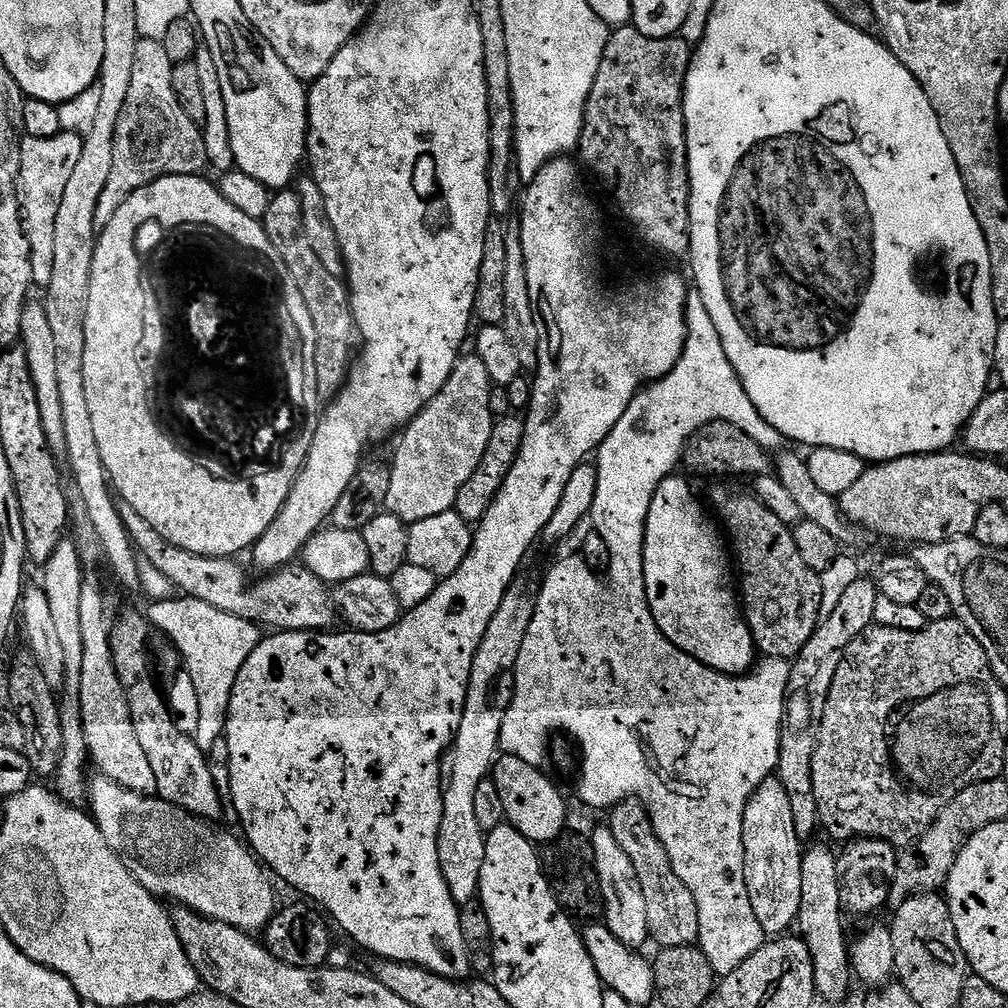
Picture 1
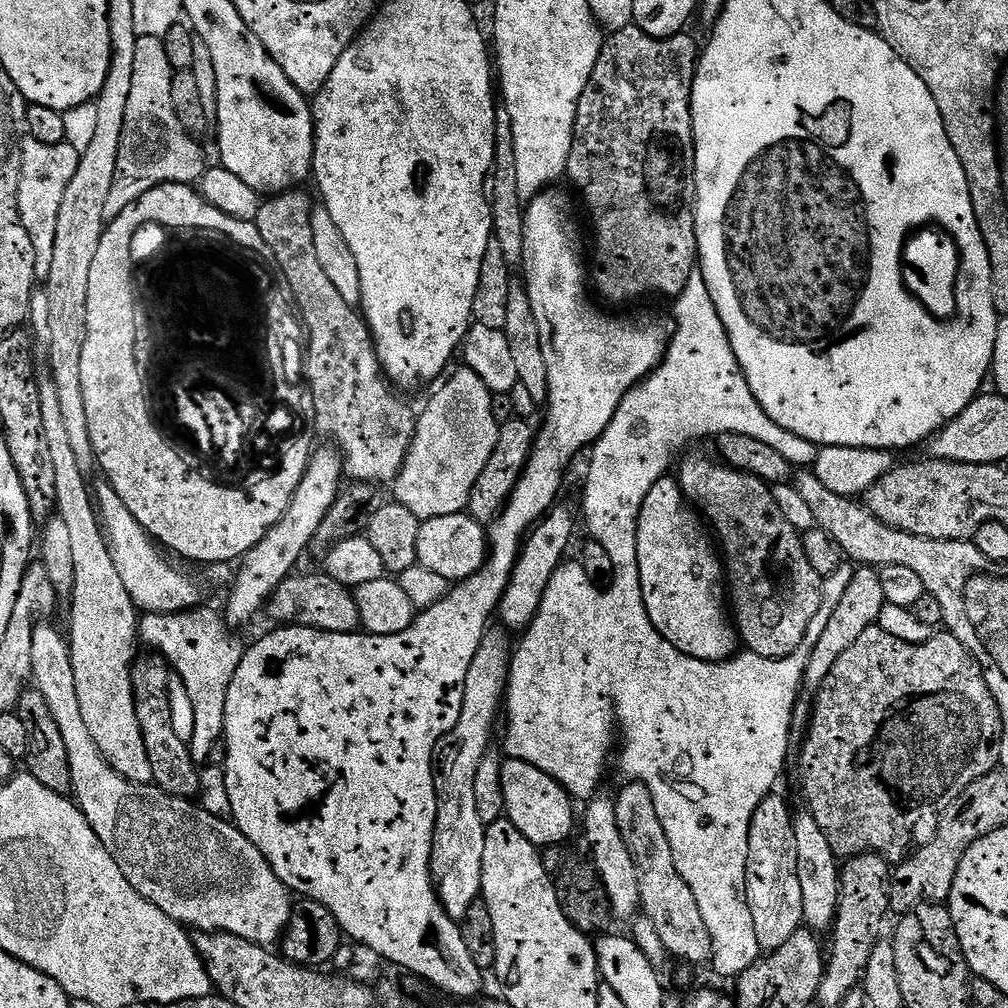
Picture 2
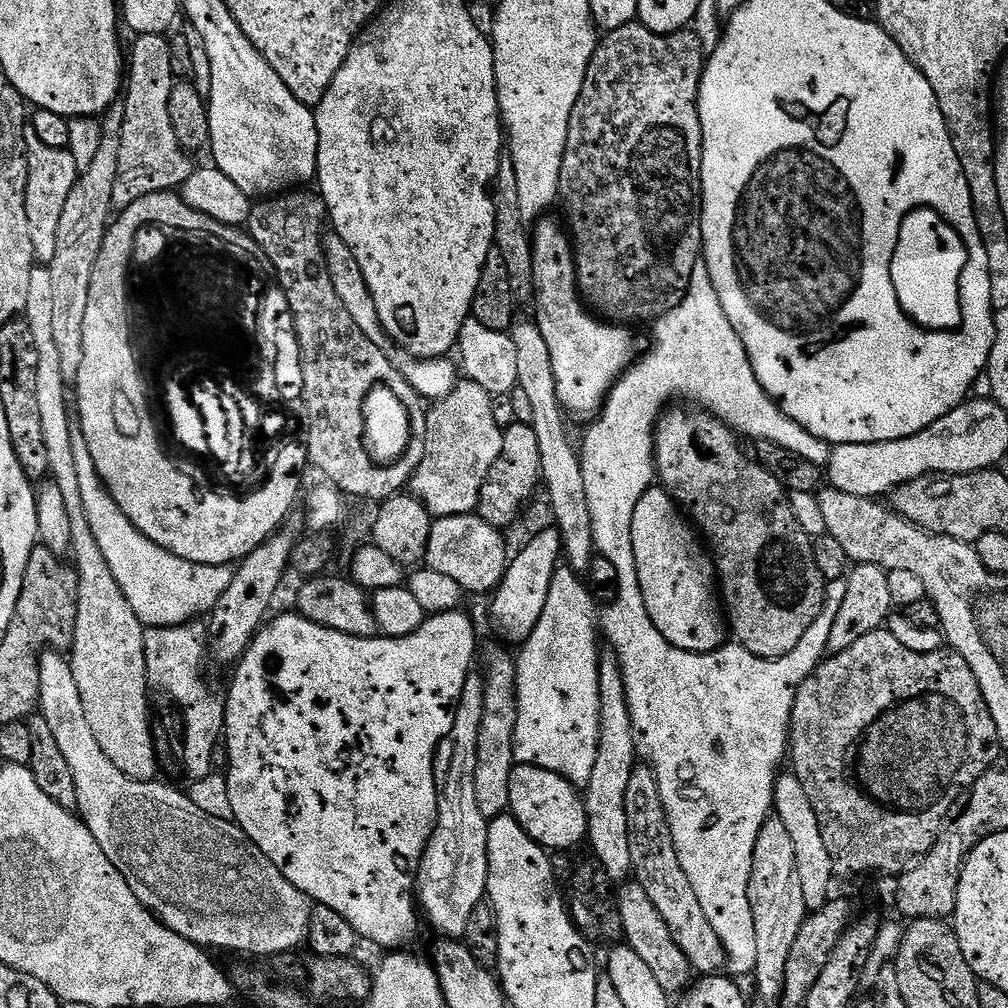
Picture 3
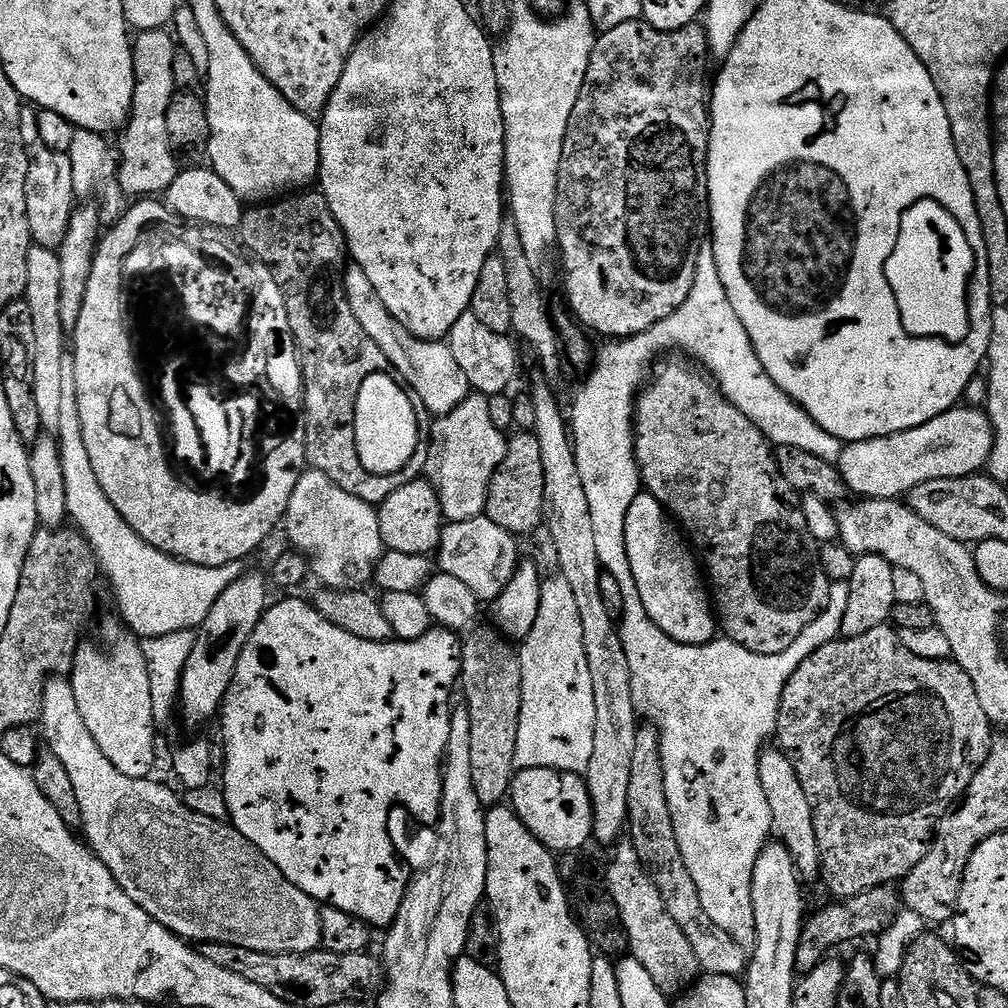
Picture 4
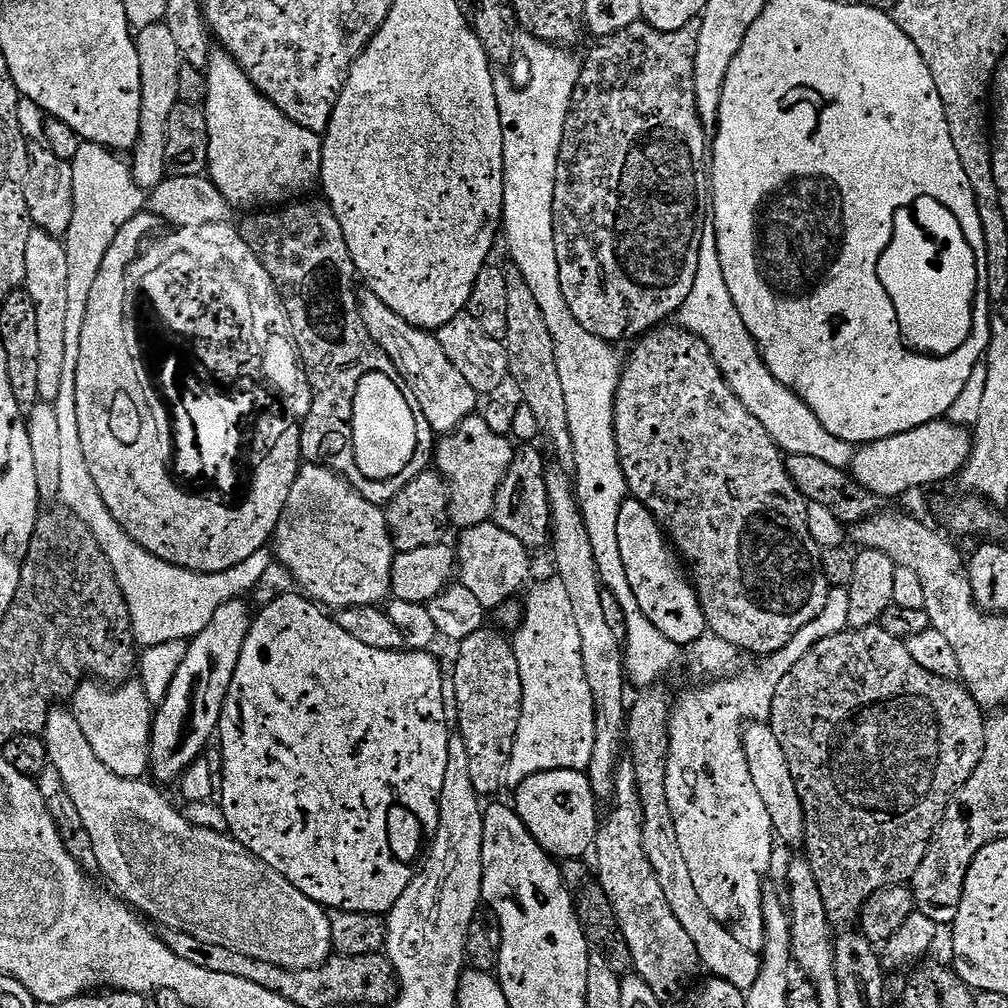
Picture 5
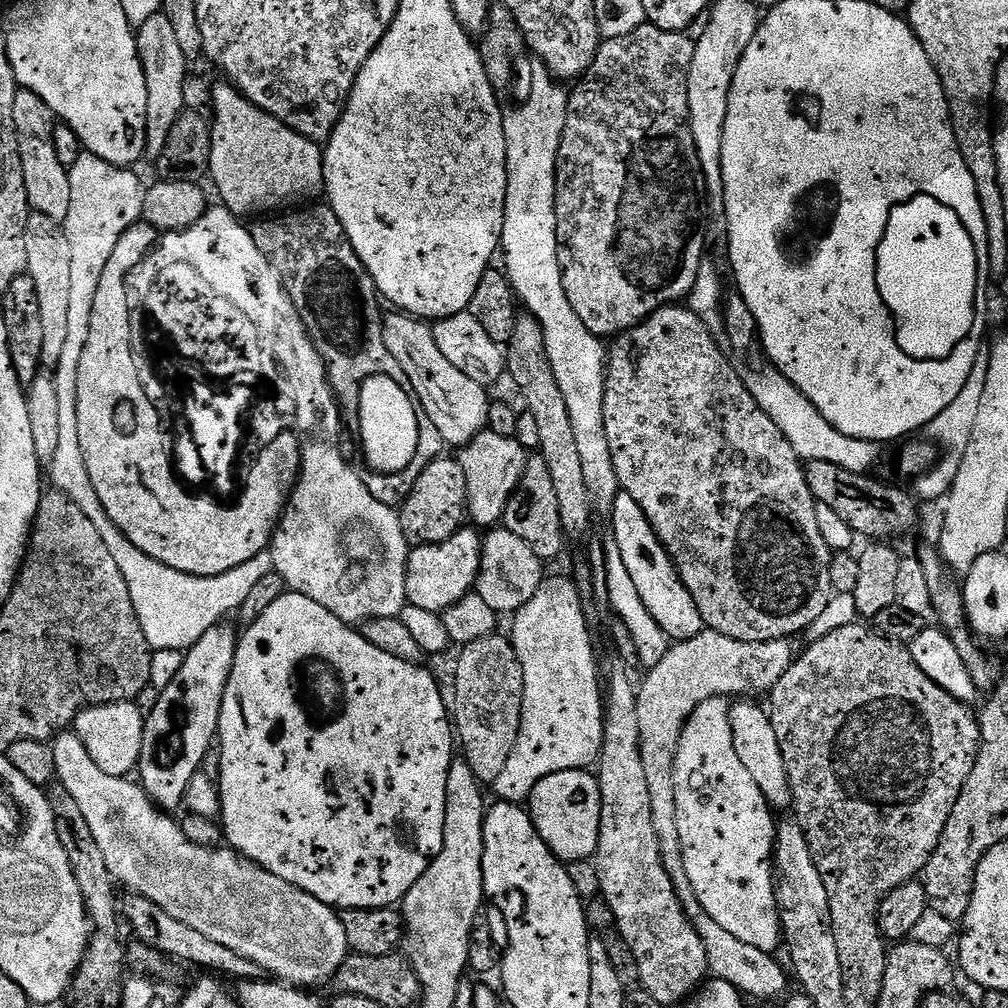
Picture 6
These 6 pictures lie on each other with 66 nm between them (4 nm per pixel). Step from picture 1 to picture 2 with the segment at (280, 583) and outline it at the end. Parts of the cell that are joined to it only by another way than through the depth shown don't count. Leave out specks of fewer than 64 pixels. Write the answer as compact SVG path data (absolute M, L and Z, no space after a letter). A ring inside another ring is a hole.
M323 571L316 572L313 576L300 576L293 574L283 580L278 586L276 593L269 598L266 605L267 615L276 619L275 623L280 626L295 626L298 628L317 628L323 632L354 632L361 627L360 615L353 589L348 588L334 577Z

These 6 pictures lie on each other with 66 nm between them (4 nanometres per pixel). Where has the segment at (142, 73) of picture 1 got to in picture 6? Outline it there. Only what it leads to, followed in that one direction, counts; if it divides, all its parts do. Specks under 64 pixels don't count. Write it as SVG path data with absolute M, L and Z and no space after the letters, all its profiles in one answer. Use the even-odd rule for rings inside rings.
M163 11L146 18L136 29L136 45L140 61L146 74L146 94L148 105L146 106L146 134L148 135L149 157L155 158L162 154L166 146L166 138L170 138L170 130L174 122L186 110L182 90L184 83L190 75L190 57L182 54L182 45L178 43L178 37L174 31L174 25Z

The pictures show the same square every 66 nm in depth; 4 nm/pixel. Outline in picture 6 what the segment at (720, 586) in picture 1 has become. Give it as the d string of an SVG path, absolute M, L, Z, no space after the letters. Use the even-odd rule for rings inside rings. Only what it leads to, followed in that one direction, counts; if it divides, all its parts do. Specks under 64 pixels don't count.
M621 490L614 498L610 519L610 534L618 542L618 550L622 550L622 563L638 590L638 598L642 598L642 606L646 606L650 618L658 622L669 641L689 640L705 631L704 619L698 614L698 606L694 606L694 598L690 598L690 590L686 590L668 551L654 534L646 514L642 514L642 506Z

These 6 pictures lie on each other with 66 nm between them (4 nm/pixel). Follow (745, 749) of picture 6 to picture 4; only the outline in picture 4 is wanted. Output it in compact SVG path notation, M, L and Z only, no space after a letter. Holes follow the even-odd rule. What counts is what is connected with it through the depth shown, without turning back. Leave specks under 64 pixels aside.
M765 750L760 753L758 776L762 778L762 790L766 794L766 802L770 806L772 831L775 839L790 850L796 863L796 870L805 881L820 876L820 851L818 838L814 834L814 814L810 814L810 801L806 798L806 790L802 790L802 782L798 782L798 774L794 766L779 750Z

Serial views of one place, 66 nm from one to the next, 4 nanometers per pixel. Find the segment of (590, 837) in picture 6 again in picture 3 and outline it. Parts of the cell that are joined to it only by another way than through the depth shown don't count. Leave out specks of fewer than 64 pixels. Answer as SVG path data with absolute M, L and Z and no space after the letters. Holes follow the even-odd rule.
M517 764L510 774L508 812L526 834L545 850L572 850L588 835L583 795L573 781L538 766Z

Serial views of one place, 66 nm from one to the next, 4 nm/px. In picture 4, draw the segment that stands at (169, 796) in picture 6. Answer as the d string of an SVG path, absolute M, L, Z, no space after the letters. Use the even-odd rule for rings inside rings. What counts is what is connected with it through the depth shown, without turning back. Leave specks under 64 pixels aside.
M245 571L238 582L222 590L218 602L214 602L210 614L206 614L200 624L195 633L194 650L180 679L178 716L184 719L186 727L200 728L215 712L217 715L221 711L224 695L230 690L230 682L238 666L238 658L246 642L250 642L250 634L254 634L258 622L270 607L268 590L270 591L269 577L263 571Z

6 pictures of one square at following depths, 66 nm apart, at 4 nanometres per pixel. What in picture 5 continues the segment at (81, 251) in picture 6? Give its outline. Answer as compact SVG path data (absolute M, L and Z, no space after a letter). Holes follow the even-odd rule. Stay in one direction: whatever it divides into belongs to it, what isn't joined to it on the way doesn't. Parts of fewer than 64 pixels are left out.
M81 142L78 154L71 160L72 181L74 182L74 216L70 222L70 230L64 240L66 250L66 266L70 270L66 278L66 367L62 369L62 387L55 400L58 414L58 434L60 436L60 457L62 458L62 490L59 503L69 508L86 526L90 526L90 534L98 538L98 546L102 546L102 554L110 558L110 566L114 566L114 574L118 578L118 586L122 586L122 594L126 598L126 606L130 610L132 632L136 635L136 643L141 649L158 646L162 642L175 640L191 641L206 626L210 626L210 618L214 618L218 606L227 600L244 598L258 586L258 580L269 569L274 560L273 553L267 547L250 554L246 562L238 562L225 572L191 572L185 568L174 566L154 554L150 554L106 510L106 502L102 502L102 494L98 494L98 486L94 486L94 477L90 475L90 466L86 463L86 454L82 451L82 437L78 434L78 402L76 401L76 371L78 370L78 354L82 338L82 322L86 322L86 305L90 303L90 290L98 279L98 269L102 266L102 258L106 258L106 250L118 238L118 230L130 222L146 208L145 189L139 188L132 177L131 167L124 164L119 155L101 144Z

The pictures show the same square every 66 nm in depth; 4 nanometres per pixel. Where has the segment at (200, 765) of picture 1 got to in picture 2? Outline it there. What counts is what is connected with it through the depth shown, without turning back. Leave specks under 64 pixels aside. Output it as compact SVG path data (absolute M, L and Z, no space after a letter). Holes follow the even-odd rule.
M141 655L132 666L134 706L138 710L138 726L142 726L142 738L146 742L146 754L150 754L152 784L171 796L195 797L200 788L198 762L192 757L189 741L176 733L172 721L172 696L168 693L173 677L170 668L159 655Z

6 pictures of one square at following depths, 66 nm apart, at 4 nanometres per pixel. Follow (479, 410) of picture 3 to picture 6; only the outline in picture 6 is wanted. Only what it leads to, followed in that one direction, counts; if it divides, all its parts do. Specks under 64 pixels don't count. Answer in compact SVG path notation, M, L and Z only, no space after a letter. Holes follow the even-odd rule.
M487 430L479 432L469 444L463 445L459 452L458 459L462 471L466 473L467 515L477 529L491 529L503 521L504 511L522 478L529 453L515 438Z

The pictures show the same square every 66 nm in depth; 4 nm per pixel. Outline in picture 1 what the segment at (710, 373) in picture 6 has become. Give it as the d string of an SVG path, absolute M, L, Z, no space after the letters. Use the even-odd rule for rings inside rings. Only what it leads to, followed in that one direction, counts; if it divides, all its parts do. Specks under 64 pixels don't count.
M720 488L713 494L712 504L713 509L716 507L720 511L718 520L730 541L730 552L738 569L738 596L742 601L744 618L748 621L748 629L752 631L752 642L757 653L764 658L791 661L800 653L802 646L810 642L816 625L822 619L820 573L806 566L802 554L798 554L798 546L794 546L792 528L784 524L782 518L770 514L770 510L766 510L763 502L751 491L727 492L726 489Z

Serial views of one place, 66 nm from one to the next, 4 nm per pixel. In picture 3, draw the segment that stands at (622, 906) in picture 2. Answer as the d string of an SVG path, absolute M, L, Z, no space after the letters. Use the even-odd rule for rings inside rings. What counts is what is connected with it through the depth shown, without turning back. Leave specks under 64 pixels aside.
M611 650L600 653L598 694L600 695L598 750L594 758L594 770L590 770L590 778L582 792L588 819L586 840L587 843L592 843L590 851L598 858L598 862L602 862L609 878L613 882L624 882L633 875L630 834L626 826L626 785L630 782L630 774L638 766L638 737L632 728L620 659Z

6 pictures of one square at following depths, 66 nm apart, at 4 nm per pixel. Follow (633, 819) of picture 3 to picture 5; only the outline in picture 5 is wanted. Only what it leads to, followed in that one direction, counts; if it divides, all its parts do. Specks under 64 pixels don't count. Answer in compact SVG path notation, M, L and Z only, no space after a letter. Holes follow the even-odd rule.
M644 690L639 693L640 697L631 701L628 709L628 730L626 733L626 744L630 749L630 759L633 766L636 768L636 785L638 786L638 794L642 798L642 840L644 842L644 849L647 852L647 857L650 858L651 865L654 866L654 872L658 874L658 880L662 882L663 893L666 894L666 900L672 910L674 910L674 916L678 918L678 922L682 922L682 926L686 929L686 934L690 934L690 938L694 941L694 946L698 950L698 958L702 965L703 971L707 973L709 977L725 980L734 985L738 991L747 994L754 986L754 982L758 982L758 974L760 973L760 961L762 959L761 953L750 950L750 946L742 946L742 942L738 942L738 938L734 938L734 934L730 934L730 930L722 922L718 922L714 918L714 914L710 914L710 910L706 910L706 906L702 906L702 898L698 898L698 889L694 887L694 878L690 878L690 870L686 866L686 858L682 858L682 846L678 846L678 830L674 826L674 814L670 810L670 798L668 797L667 782L666 782L666 770L668 769L668 759L670 758L670 734L668 733L668 721L670 719L670 700L663 696L662 693L656 692L657 690Z

